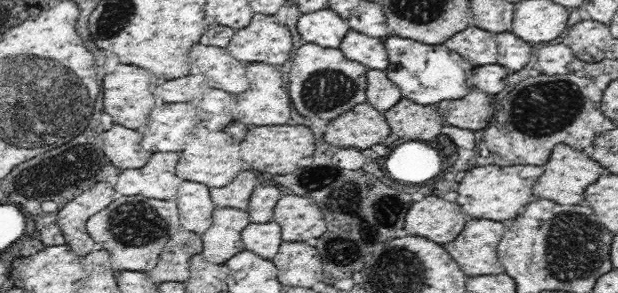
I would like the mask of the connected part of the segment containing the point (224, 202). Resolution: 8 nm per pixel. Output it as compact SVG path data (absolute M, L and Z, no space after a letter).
M241 170L234 181L224 187L210 189L215 208L235 208L247 211L253 191L259 185L260 175L254 170Z

